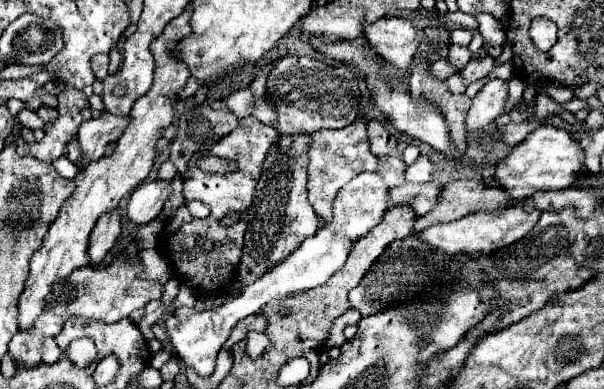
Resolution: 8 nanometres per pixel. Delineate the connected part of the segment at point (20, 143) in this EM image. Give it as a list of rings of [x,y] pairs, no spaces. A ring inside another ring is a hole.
[[[66,86],[58,95],[58,118],[55,122],[46,123],[34,112],[27,108],[24,108],[17,116],[20,123],[25,123],[25,127],[35,129],[43,129],[45,131],[45,138],[39,140],[39,142],[33,142],[33,144],[27,144],[23,138],[17,138],[17,152],[21,156],[27,156],[31,154],[33,158],[37,160],[43,160],[43,162],[53,162],[57,160],[63,150],[65,150],[65,144],[77,134],[77,128],[83,122],[81,110],[85,107],[89,107],[88,97],[81,91],[71,86]]]

